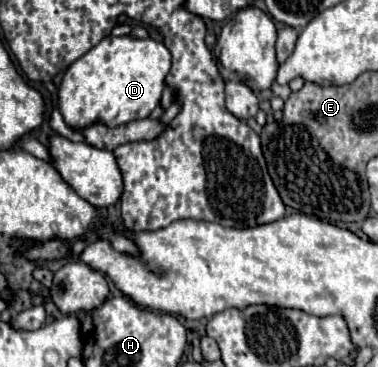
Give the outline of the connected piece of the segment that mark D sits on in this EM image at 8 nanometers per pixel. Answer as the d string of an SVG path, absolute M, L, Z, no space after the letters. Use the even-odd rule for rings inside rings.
M130 35L104 37L64 73L58 91L60 113L72 129L82 129L94 121L116 127L134 119L144 119L160 105L170 63L172 55L162 41L150 37L134 39Z

